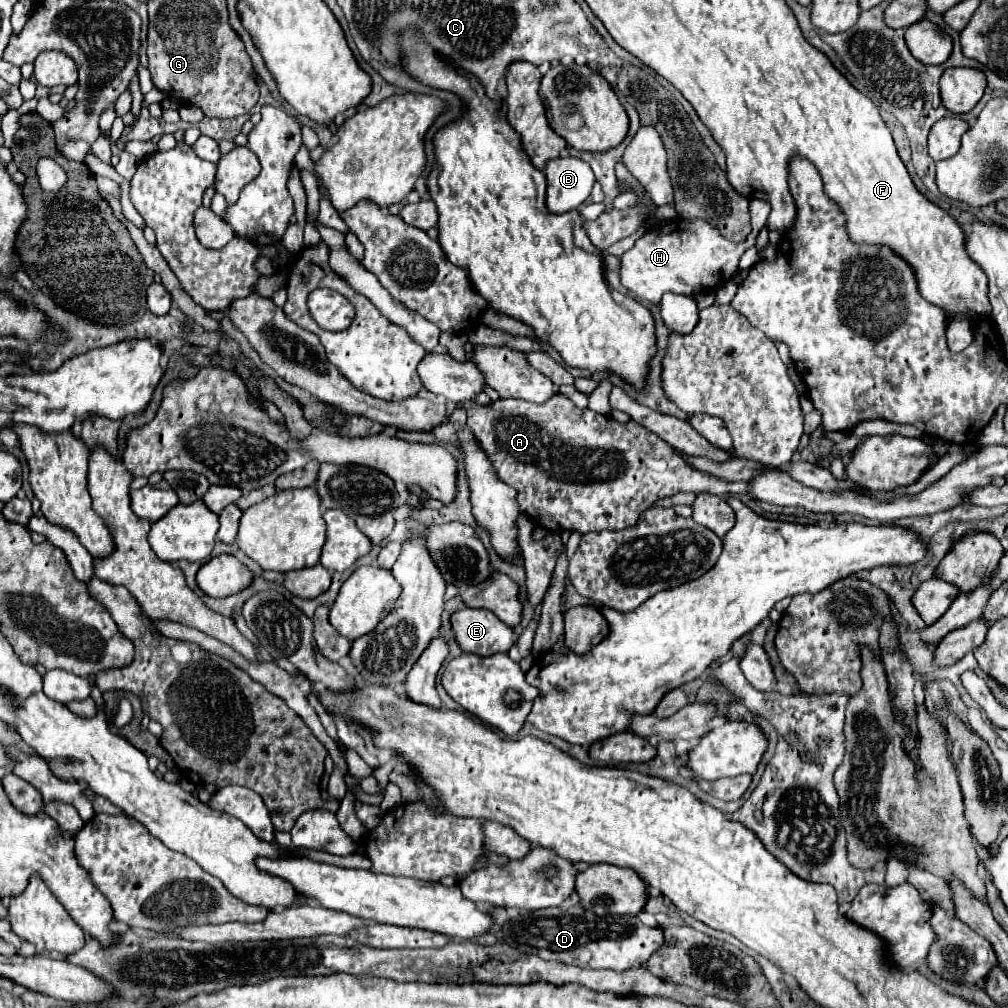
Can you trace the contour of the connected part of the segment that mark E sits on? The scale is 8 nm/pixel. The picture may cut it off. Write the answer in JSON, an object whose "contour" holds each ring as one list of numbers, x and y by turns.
{"contour":[[458,609,450,623,454,639,464,653,488,657,492,653,508,653,514,645,512,629,486,609]]}

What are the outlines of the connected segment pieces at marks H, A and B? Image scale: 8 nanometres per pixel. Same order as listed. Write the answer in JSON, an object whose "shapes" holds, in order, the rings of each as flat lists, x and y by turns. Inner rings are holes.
{"shapes":[[[752,197,750,215,752,215,752,233,744,243,730,243,722,239,716,227,712,227,704,219,672,219,662,225,656,225,646,235,642,235,630,251,622,255,618,271,622,285,640,299,646,299,650,303,660,303,662,295,668,291,694,297,700,291,714,289,722,283,722,273,726,281,730,281,738,273,738,263,742,253,756,243,756,237,770,215,770,203]],[[554,395,542,405,534,405,518,399,500,399,488,407,480,407,474,401,462,403,468,411,468,427,480,439,482,449,490,457,498,471,498,477,518,491,516,499,522,513,526,513,538,527,546,531,618,531,632,527,640,515,664,497,672,497,680,491,712,491,712,495,746,493,744,483,726,483,708,473,688,467,670,445,658,435,630,421,626,425,616,423,610,415,600,415,590,409,574,407,564,395]],[[556,157,546,163,546,207,552,213,568,213,590,197,594,173,582,159]]]}

